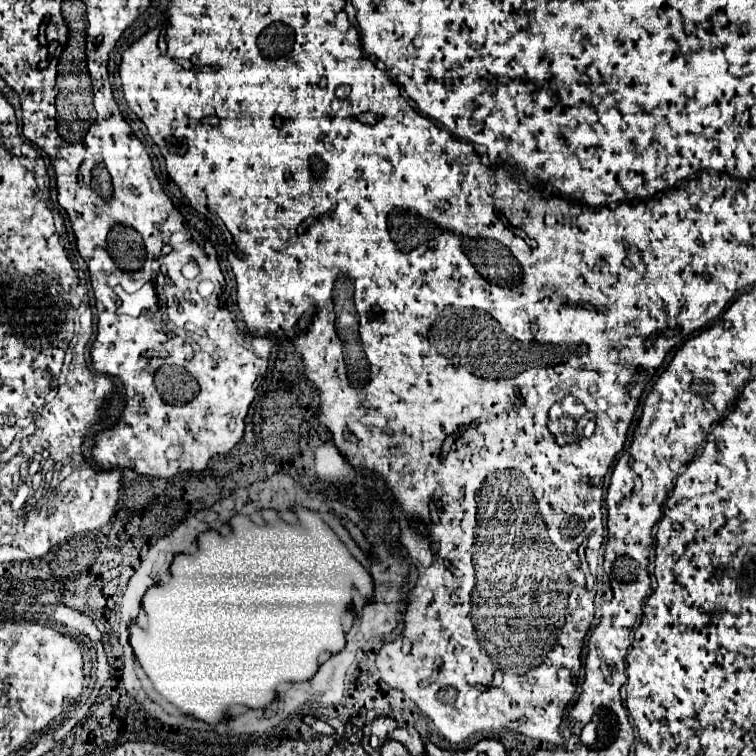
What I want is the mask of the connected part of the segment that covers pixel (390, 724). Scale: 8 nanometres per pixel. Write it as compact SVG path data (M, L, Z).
M376 718L372 722L372 736L370 736L370 746L380 748L388 740L388 732L398 728L398 724L392 718Z

